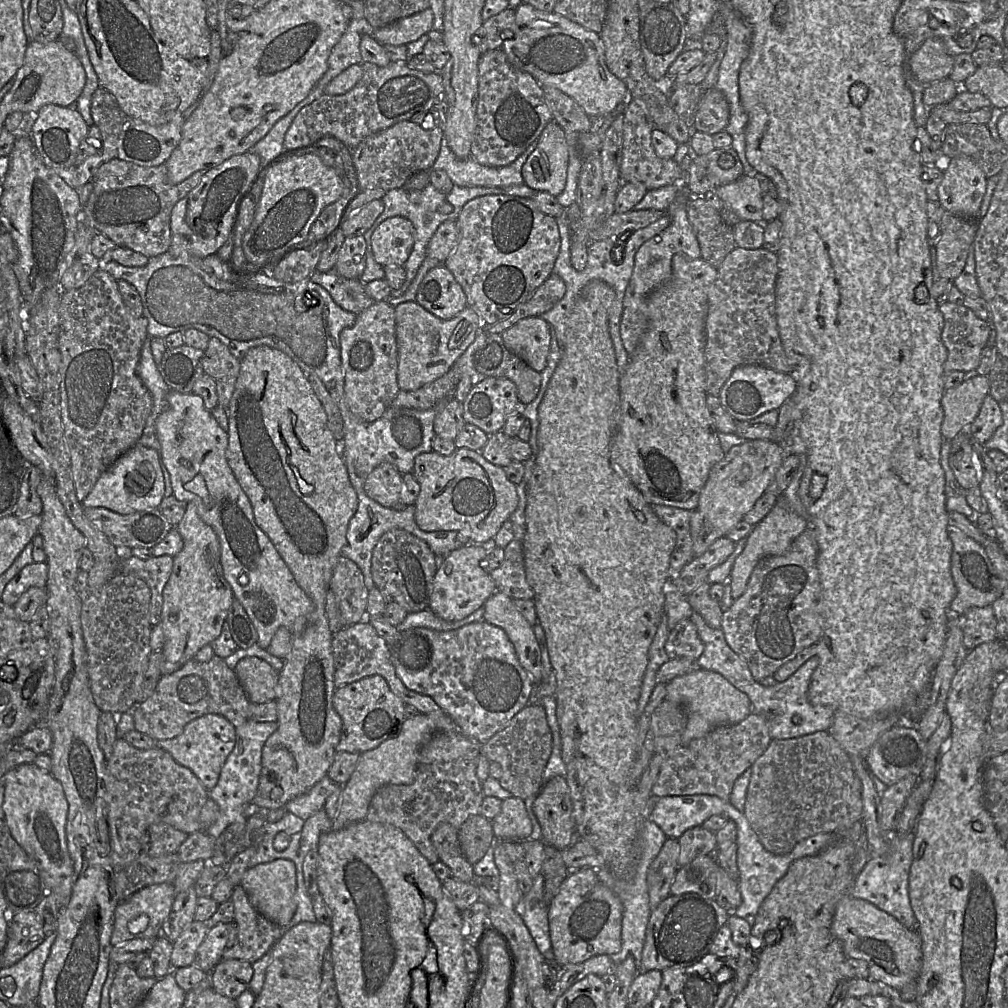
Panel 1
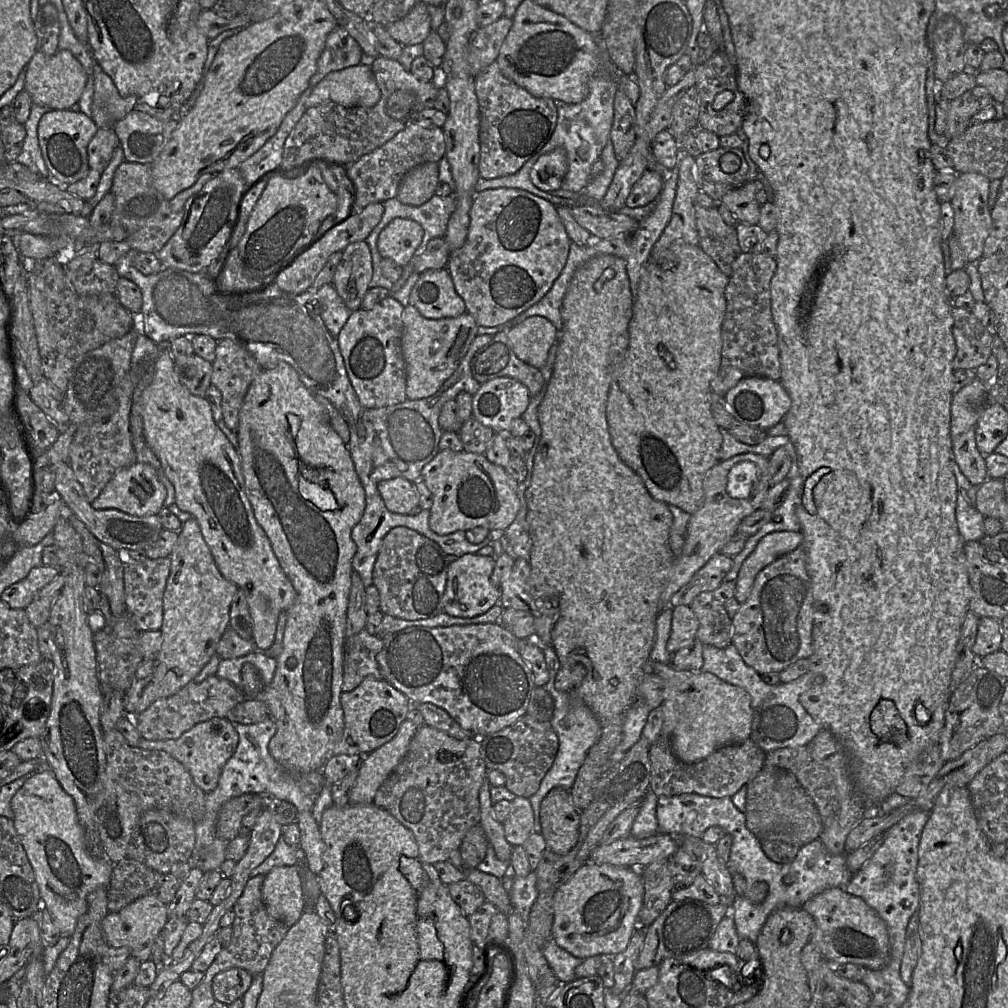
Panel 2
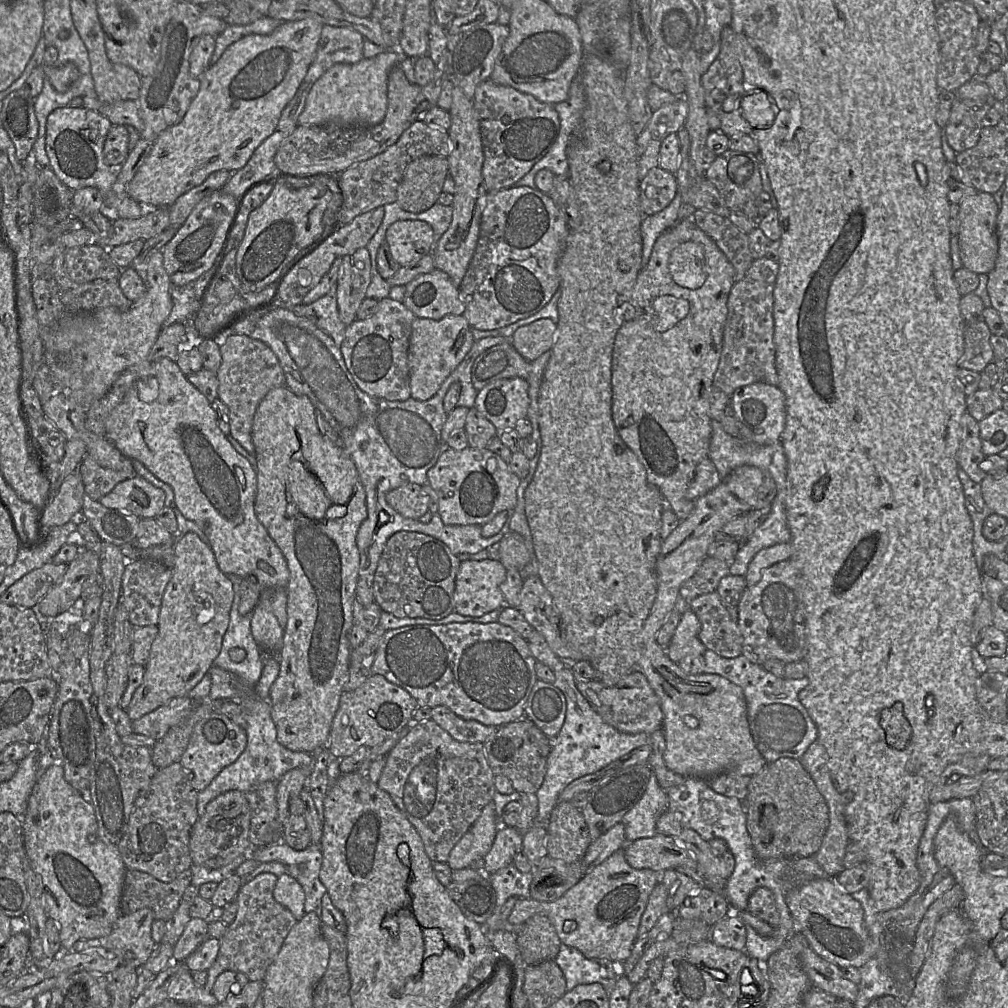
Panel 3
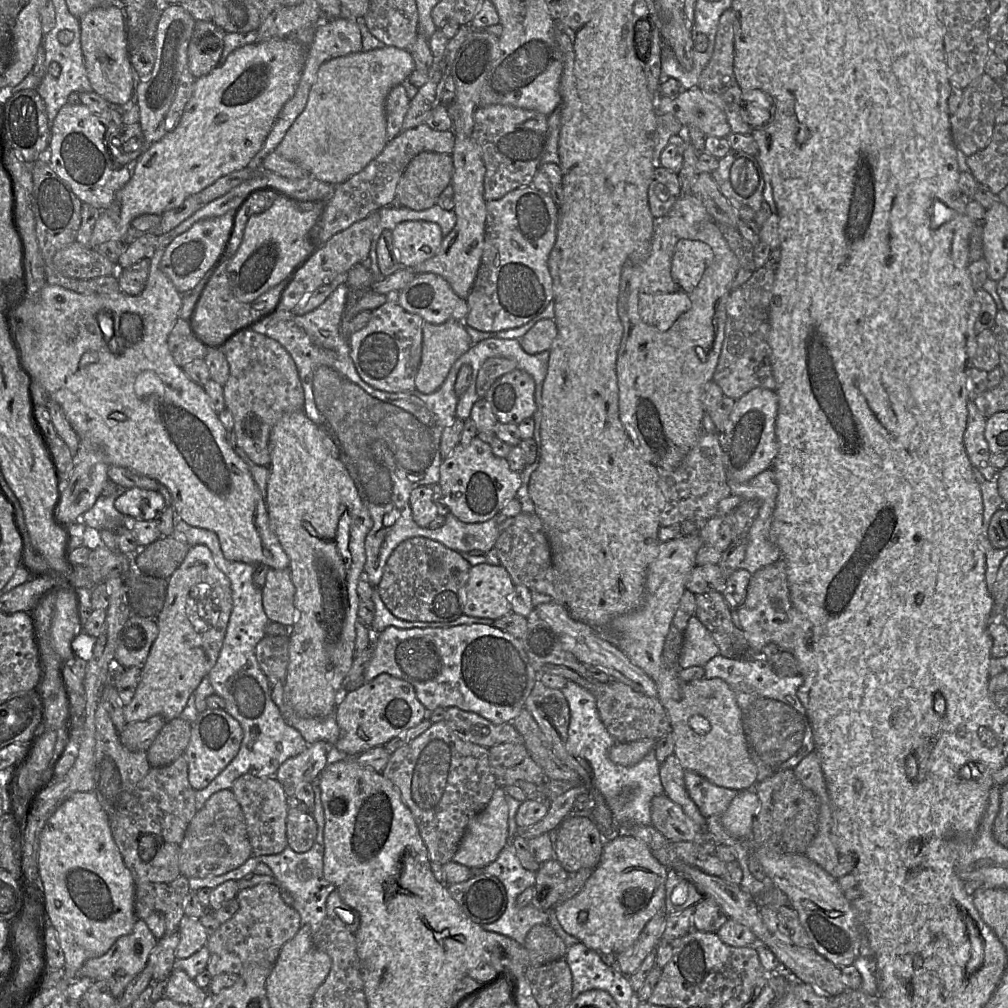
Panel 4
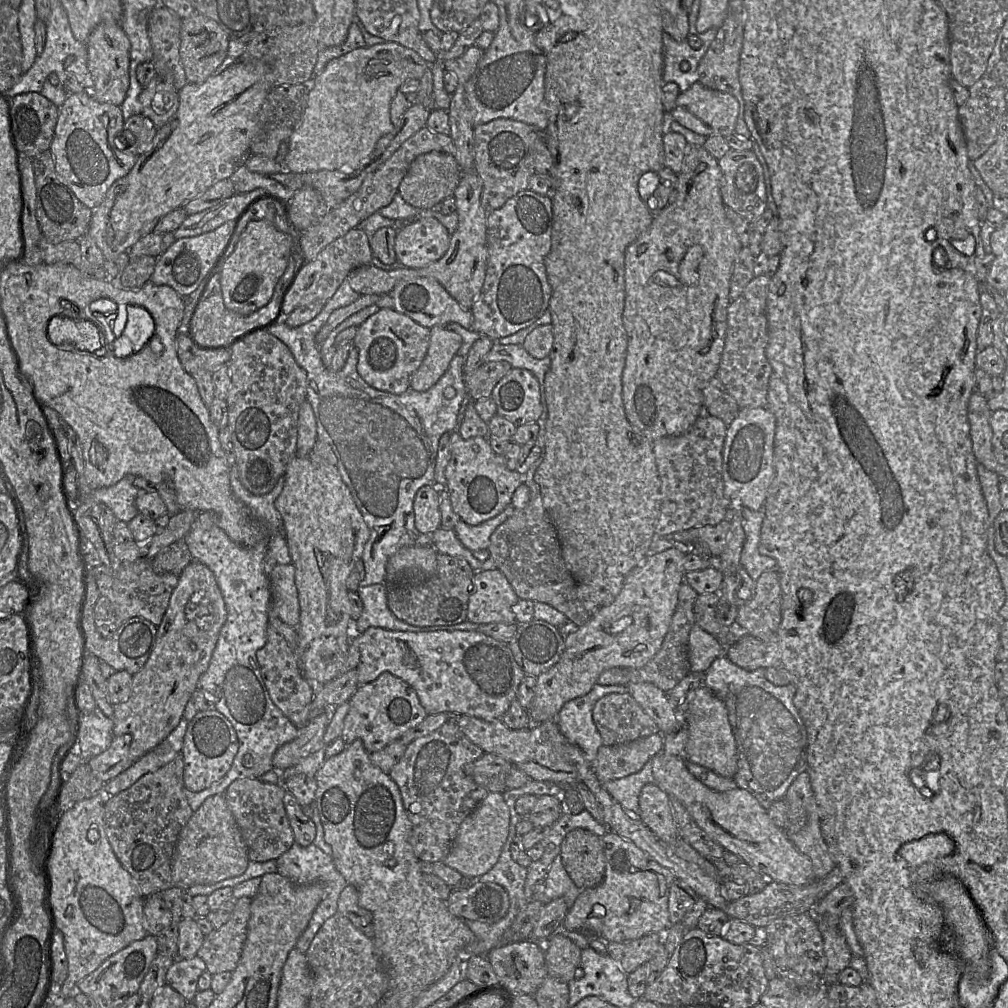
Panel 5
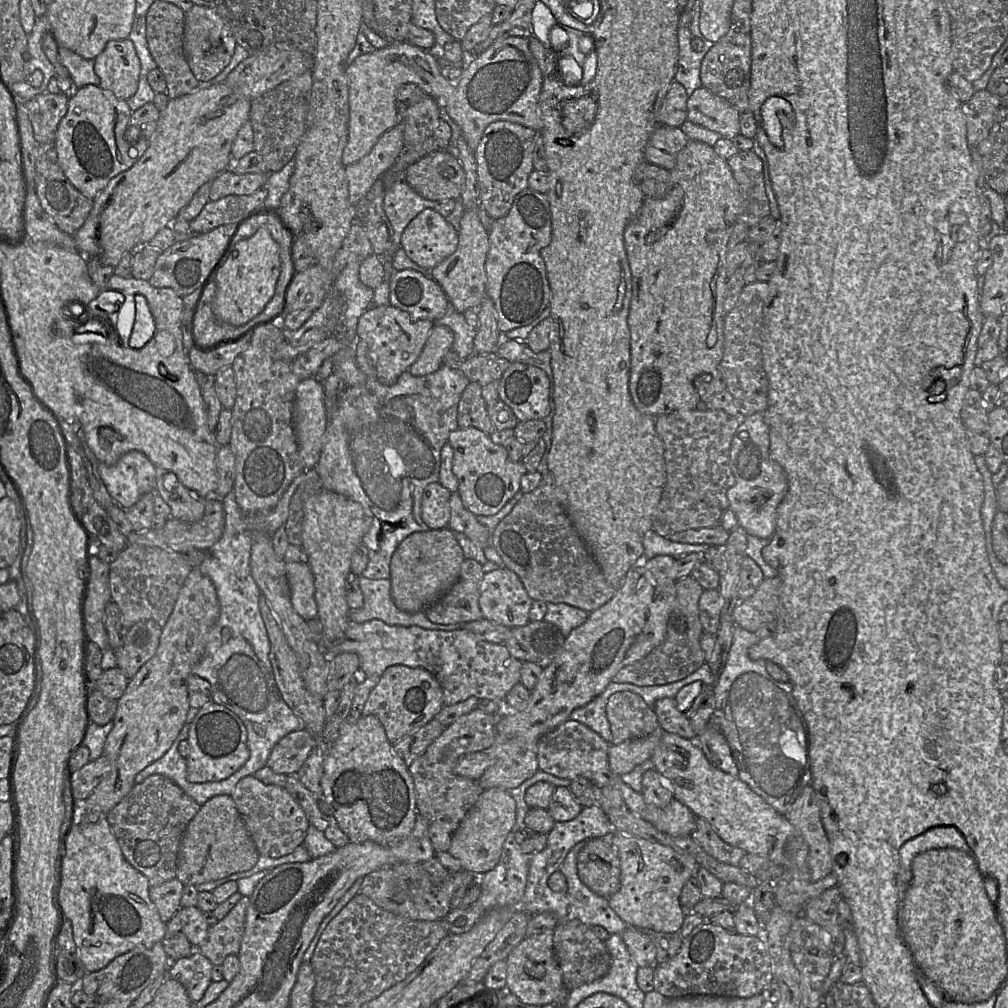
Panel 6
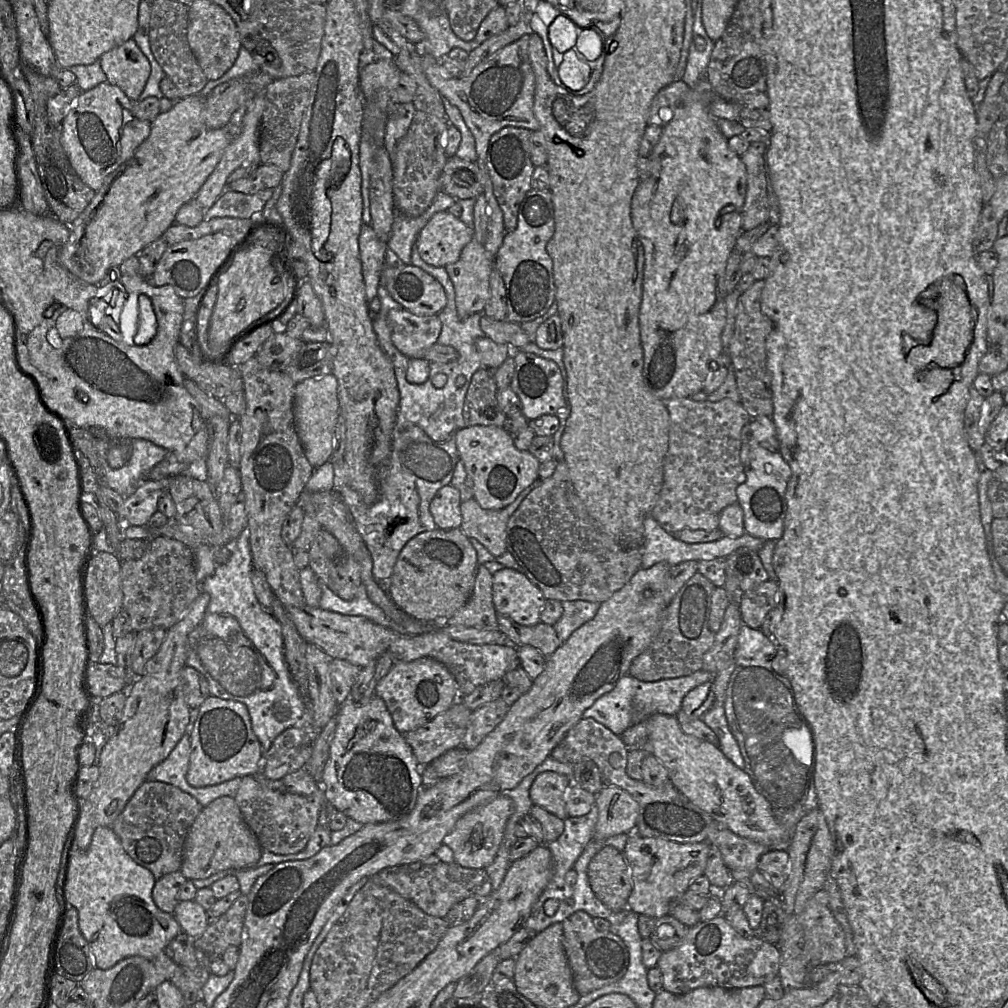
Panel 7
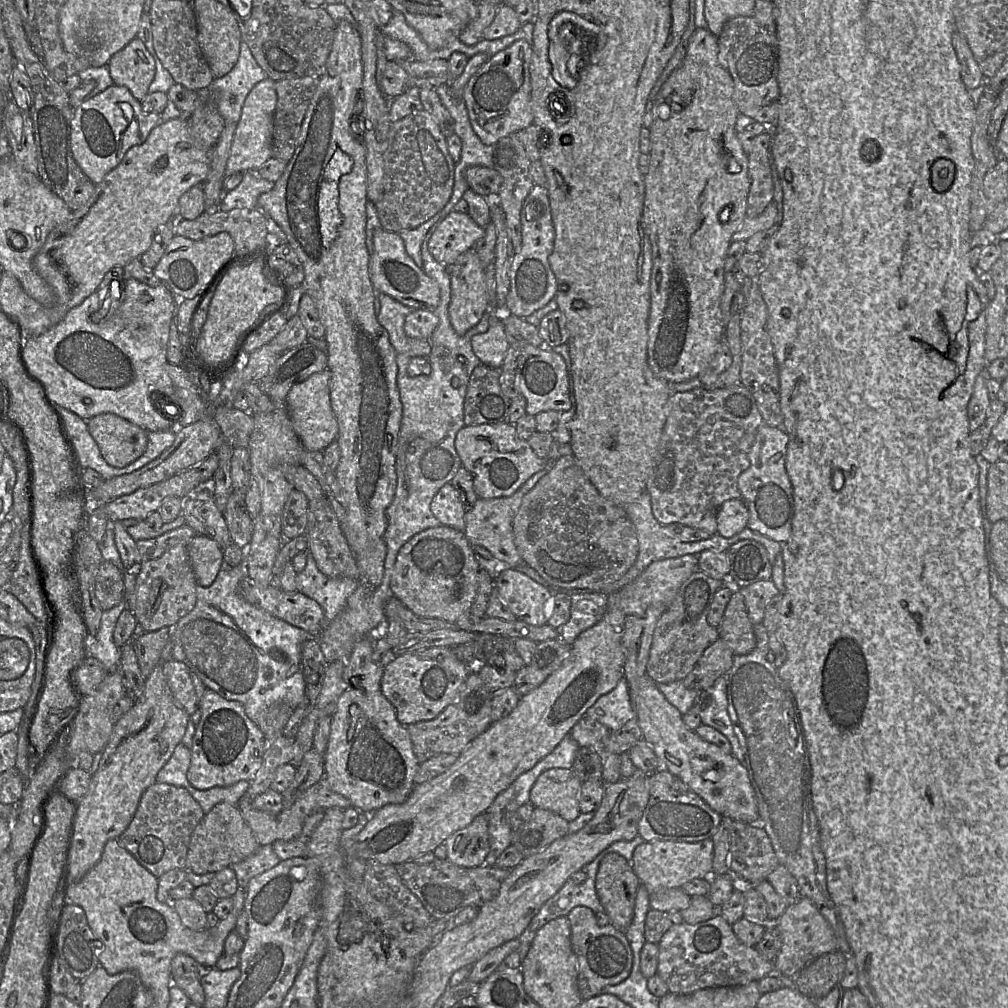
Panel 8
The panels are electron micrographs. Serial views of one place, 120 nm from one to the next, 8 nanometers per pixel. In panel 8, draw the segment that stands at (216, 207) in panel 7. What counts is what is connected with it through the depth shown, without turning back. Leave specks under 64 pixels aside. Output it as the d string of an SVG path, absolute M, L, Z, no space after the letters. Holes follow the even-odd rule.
M248 170L244 172L241 183L231 191L222 195L219 210L228 212L232 209L258 208L258 198L261 194L272 190L275 182L262 178L258 170Z

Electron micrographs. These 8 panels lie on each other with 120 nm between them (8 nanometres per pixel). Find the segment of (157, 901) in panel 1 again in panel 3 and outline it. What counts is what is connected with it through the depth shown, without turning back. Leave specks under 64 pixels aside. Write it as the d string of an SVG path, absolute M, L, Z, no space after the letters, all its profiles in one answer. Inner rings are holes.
M143 908L131 914L122 914L107 936L77 941L72 951L83 952L88 948L102 947L118 955L121 965L140 970L156 947L151 936L155 920L151 909Z

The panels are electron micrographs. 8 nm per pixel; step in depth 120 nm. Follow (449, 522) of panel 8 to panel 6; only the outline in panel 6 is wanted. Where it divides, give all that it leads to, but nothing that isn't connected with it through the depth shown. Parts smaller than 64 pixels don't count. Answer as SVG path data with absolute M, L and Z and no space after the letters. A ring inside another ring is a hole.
M435 482L427 485L422 494L421 518L430 530L447 528L450 519L451 492Z

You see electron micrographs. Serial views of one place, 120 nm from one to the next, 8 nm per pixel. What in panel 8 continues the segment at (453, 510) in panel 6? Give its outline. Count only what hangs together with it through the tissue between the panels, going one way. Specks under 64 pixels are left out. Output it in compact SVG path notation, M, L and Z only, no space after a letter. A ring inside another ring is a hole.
M517 490L508 497L478 498L473 507L465 513L463 532L471 546L485 547L495 559L513 568L525 563L517 551L513 537L513 520L524 495L521 490Z

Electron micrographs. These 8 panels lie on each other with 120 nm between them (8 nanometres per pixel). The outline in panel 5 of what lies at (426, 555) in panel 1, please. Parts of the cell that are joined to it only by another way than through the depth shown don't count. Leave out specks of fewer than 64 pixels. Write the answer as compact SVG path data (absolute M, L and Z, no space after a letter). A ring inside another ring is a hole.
M438 553L436 573L430 578L420 583L389 585L388 607L398 619L419 627L459 624L467 620L474 573L463 557Z

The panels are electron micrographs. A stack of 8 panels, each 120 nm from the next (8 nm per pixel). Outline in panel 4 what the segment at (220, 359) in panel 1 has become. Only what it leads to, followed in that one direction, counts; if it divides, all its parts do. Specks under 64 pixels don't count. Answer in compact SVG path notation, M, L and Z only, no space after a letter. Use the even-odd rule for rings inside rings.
M250 327L234 334L221 346L229 364L229 378L223 386L226 408L234 419L236 444L257 465L270 464L269 437L272 427L284 415L303 411L304 390L296 365L276 340Z

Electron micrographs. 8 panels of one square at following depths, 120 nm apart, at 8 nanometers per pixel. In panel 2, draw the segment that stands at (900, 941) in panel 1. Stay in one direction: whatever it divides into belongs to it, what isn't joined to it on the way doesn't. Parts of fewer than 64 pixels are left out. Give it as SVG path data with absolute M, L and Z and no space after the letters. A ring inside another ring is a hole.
M830 888L813 896L802 908L814 919L816 943L829 963L832 965L856 964L864 969L872 970L880 969L886 964L890 952L886 924L862 898L847 893L844 888Z

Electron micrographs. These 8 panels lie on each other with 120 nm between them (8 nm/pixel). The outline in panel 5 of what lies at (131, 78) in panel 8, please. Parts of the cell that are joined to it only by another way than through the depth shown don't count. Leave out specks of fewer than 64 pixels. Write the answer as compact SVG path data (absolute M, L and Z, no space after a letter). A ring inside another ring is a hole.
M104 21L98 24L86 41L88 68L93 77L91 95L99 102L121 106L130 86L130 41L121 23Z

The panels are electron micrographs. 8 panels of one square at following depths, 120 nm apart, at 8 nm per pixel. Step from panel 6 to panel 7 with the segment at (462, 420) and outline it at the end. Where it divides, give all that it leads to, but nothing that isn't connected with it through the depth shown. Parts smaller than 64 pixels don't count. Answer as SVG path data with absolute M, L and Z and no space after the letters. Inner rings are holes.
M485 367L472 376L463 404L465 427L482 425L502 427L506 415L500 409L497 399L497 385L493 371Z

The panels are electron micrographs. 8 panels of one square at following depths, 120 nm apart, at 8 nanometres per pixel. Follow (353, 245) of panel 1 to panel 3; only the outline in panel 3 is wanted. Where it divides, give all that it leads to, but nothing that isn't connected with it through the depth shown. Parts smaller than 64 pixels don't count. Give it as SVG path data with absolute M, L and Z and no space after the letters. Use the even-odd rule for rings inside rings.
M367 247L342 257L339 268L336 296L341 321L349 326L356 320L357 311L366 298L371 281L371 258Z

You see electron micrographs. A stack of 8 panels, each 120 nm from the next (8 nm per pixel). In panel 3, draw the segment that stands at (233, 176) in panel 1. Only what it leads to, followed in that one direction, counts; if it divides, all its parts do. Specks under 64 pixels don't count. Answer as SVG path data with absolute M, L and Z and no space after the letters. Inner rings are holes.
M222 190L214 191L194 207L175 236L163 247L163 267L173 287L190 286L212 267L223 251L224 241L236 216L236 204L233 196Z

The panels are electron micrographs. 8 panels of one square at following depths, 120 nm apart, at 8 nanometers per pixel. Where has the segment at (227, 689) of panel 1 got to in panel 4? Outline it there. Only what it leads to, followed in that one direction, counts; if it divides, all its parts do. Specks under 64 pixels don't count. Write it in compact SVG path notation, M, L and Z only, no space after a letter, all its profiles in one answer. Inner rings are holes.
M160 715L141 722L126 723L120 733L120 741L129 751L147 751L165 723L165 719Z

